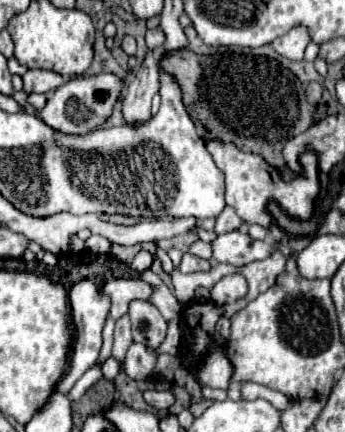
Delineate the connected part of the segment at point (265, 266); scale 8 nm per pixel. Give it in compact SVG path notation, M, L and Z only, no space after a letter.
M277 250L275 254L271 254L269 258L261 260L261 262L251 262L243 268L231 268L233 270L239 270L243 272L243 276L248 283L249 289L246 297L237 301L234 304L227 304L223 308L223 316L225 318L231 318L237 310L244 308L251 300L255 299L255 296L259 296L261 292L265 292L267 288L271 288L277 280L277 276L285 270L285 256Z

